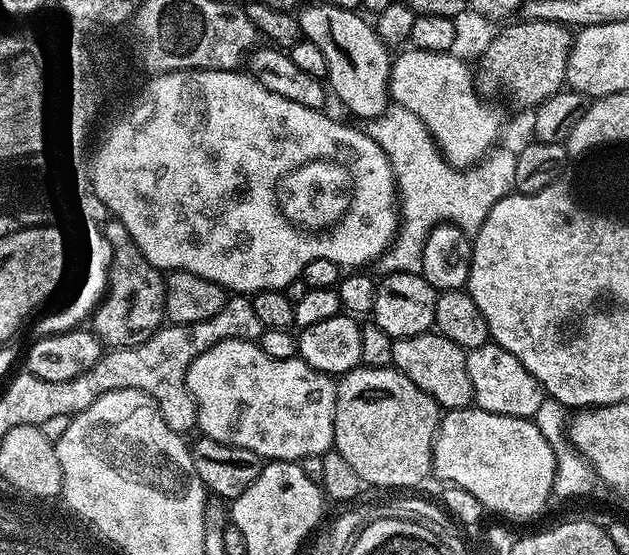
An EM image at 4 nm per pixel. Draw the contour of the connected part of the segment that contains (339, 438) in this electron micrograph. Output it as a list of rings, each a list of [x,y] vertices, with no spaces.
[[[364,365],[356,367],[354,371],[349,371],[345,375],[340,376],[336,380],[337,396],[335,397],[335,421],[333,422],[333,447],[340,453],[344,461],[358,474],[362,484],[373,487],[405,487],[401,489],[411,489],[407,487],[417,487],[425,478],[430,478],[433,470],[433,439],[437,436],[437,425],[441,422],[443,414],[442,408],[437,403],[427,397],[427,393],[423,393],[423,389],[419,389],[411,381],[407,381],[407,377],[403,377],[403,373],[399,373],[393,367],[366,367]]]

